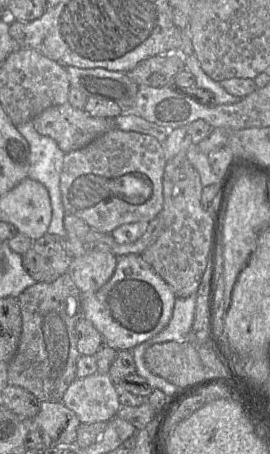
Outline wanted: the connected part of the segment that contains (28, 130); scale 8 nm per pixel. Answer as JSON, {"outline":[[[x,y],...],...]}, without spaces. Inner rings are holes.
{"outline":[[[32,121],[16,125],[16,128],[29,146],[28,177],[42,183],[49,194],[52,216],[47,233],[65,237],[65,212],[60,192],[60,174],[65,153],[54,139],[39,134]]]}

